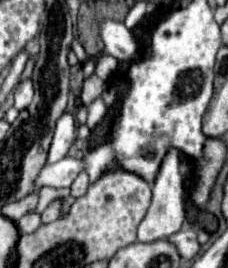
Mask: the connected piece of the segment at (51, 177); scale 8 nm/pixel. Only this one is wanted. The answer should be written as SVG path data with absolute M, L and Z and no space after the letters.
M62 158L56 164L46 164L40 170L38 176L38 186L52 186L52 188L70 188L70 184L74 182L74 178L78 176L78 172L86 168L84 160L76 160L76 158Z

